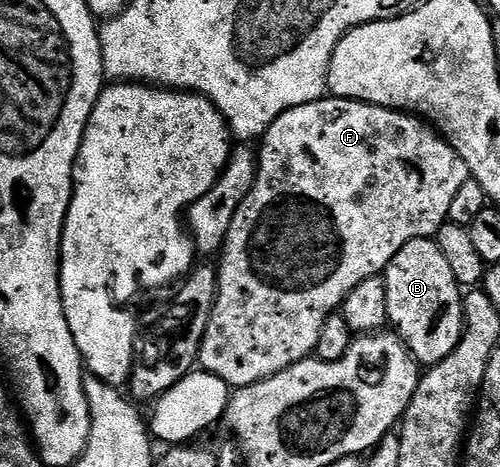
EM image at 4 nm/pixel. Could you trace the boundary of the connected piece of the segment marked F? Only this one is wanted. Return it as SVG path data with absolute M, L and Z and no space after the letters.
M331 95L278 115L278 119L270 123L270 127L259 142L254 187L250 195L242 199L242 207L238 207L238 215L234 215L234 223L230 223L230 231L218 257L220 265L218 264L216 279L216 302L212 305L212 318L202 339L199 368L203 372L218 375L218 379L225 381L233 390L238 390L278 375L290 366L297 365L299 361L309 360L316 352L318 335L322 335L322 323L326 323L331 313L337 312L343 306L346 295L350 295L350 291L354 291L354 287L358 287L362 279L381 276L394 259L394 255L398 255L398 251L406 247L406 243L410 243L416 237L435 238L438 230L448 221L454 194L462 188L462 183L469 179L466 163L452 150L452 146L443 136L419 116L384 109L381 105L367 105L365 101L351 101L345 97Z

